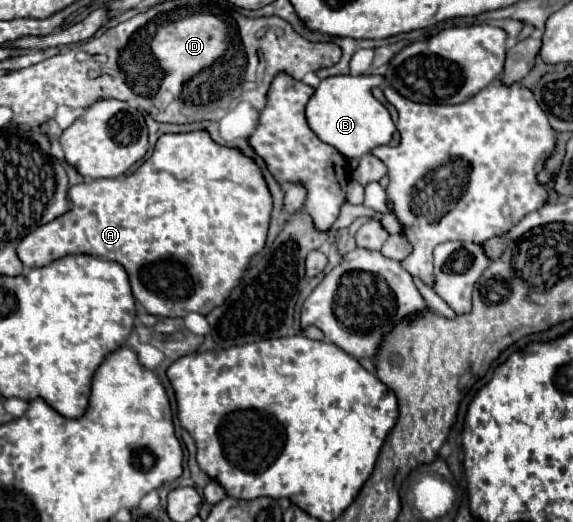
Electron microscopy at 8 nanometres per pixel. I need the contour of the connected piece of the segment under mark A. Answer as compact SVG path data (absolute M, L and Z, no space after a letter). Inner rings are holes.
M193 130L193 132L181 132L181 134L163 134L157 140L151 158L147 158L133 174L119 176L119 178L99 178L99 180L93 180L93 182L82 182L82 184L73 185L69 189L68 198L69 212L65 212L63 216L55 218L53 222L49 222L45 226L39 226L37 230L33 230L31 234L27 234L21 240L21 244L17 248L17 254L19 254L21 262L25 264L25 268L47 266L53 260L63 258L65 254L91 254L91 256L101 256L105 260L113 260L113 262L121 264L125 268L125 272L129 274L129 282L131 282L131 290L135 294L135 300L141 302L143 308L149 314L171 316L171 318L183 318L191 312L209 314L213 308L221 306L229 298L233 288L243 278L243 274L249 266L249 260L265 248L269 220L271 220L271 208L273 208L273 200L271 200L269 188L267 188L267 182L265 182L257 162L249 156L243 156L239 148L227 148L227 146L215 144L207 130Z

